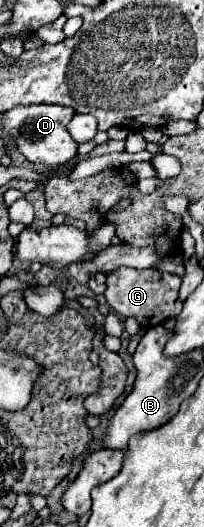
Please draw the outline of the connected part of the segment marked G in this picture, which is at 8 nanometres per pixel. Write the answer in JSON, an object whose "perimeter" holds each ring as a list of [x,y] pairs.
{"perimeter":[[[119,267],[111,273],[107,273],[107,289],[105,297],[111,307],[123,315],[123,317],[133,317],[139,323],[147,323],[147,327],[155,327],[159,323],[165,323],[171,317],[177,317],[181,313],[183,303],[179,301],[179,291],[181,287],[181,277],[171,275],[171,273],[161,273],[157,269],[133,269],[133,267]]]}

